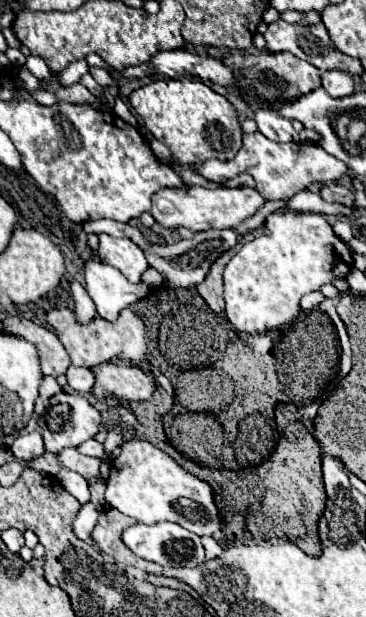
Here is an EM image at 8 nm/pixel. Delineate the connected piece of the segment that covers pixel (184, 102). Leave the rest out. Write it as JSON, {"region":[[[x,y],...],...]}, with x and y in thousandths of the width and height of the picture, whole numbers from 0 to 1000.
{"region":[[[432,128],[361,147],[350,160],[393,206],[459,235],[497,267],[552,267],[568,258],[634,258],[661,238],[661,209],[639,173],[552,131]]]}

